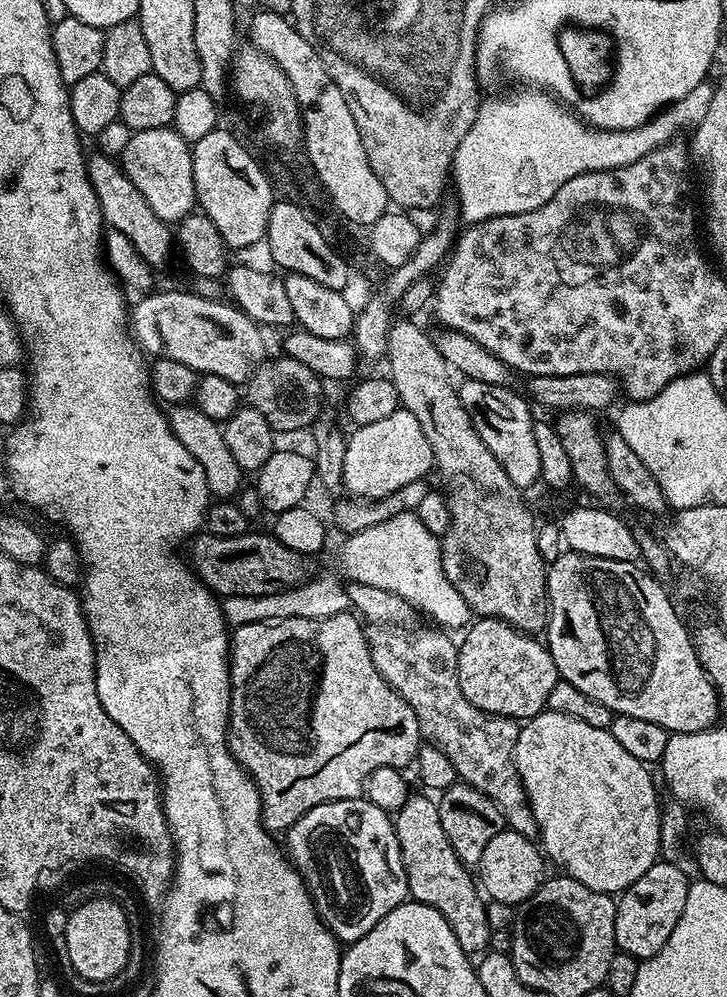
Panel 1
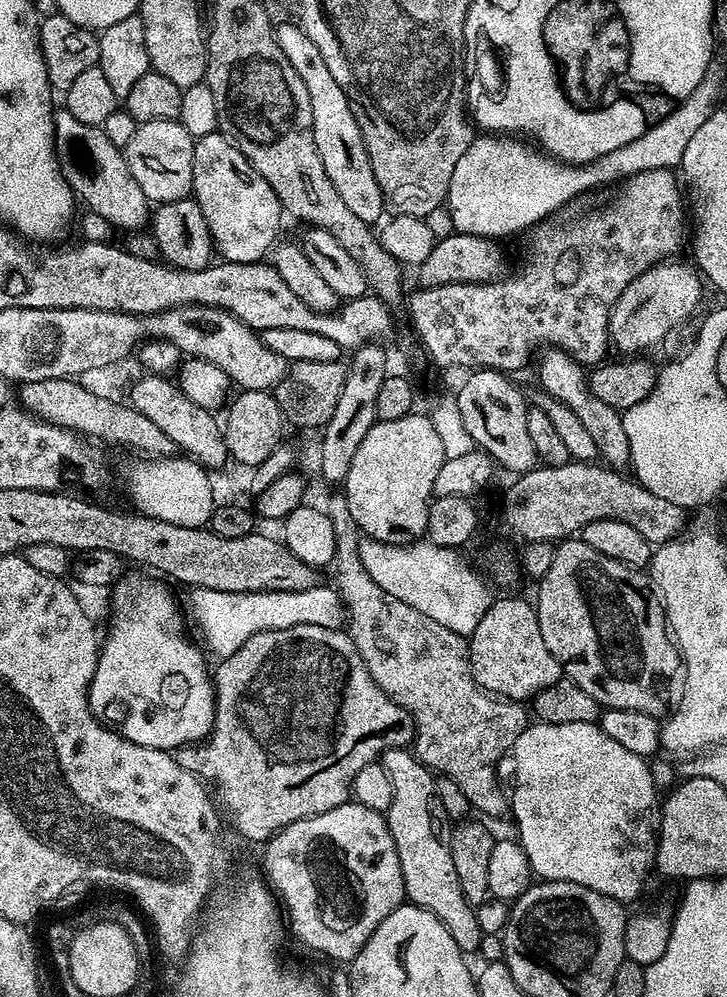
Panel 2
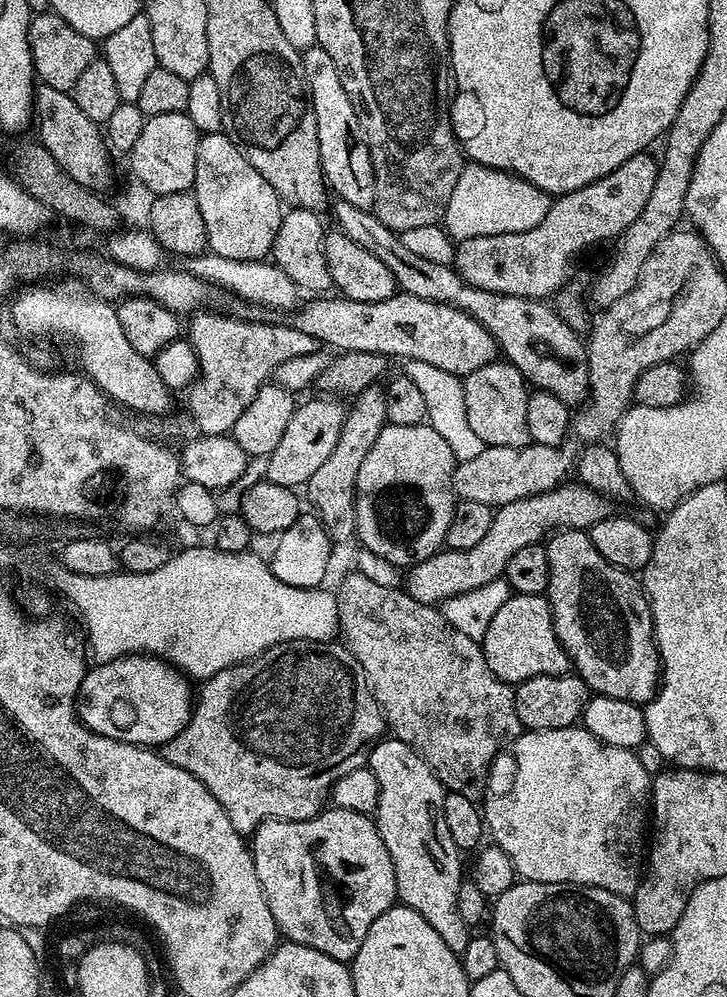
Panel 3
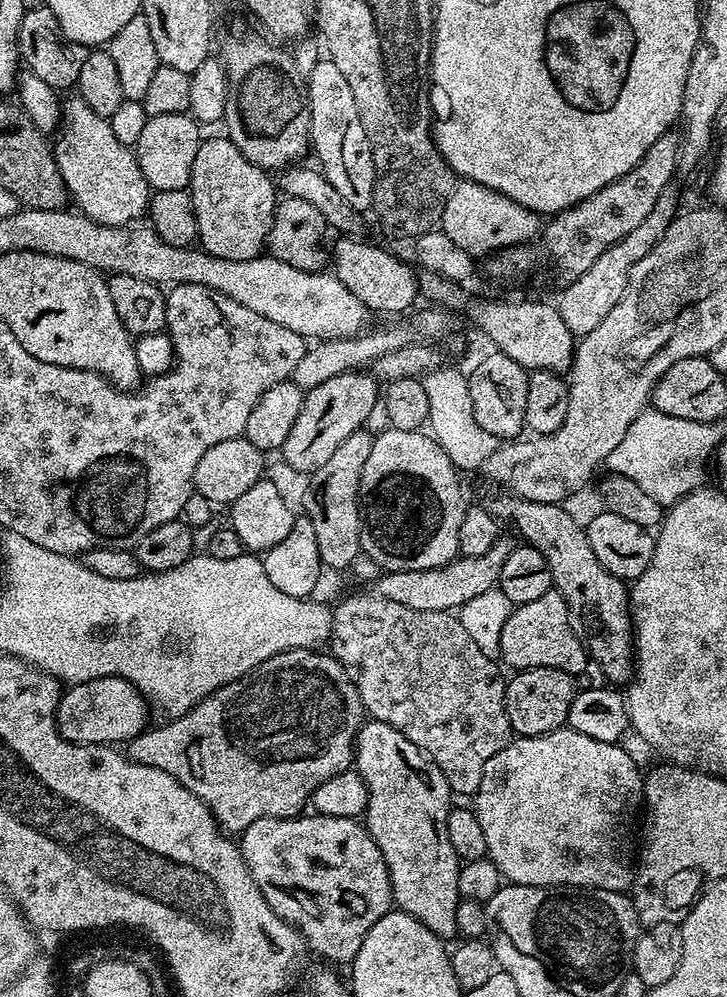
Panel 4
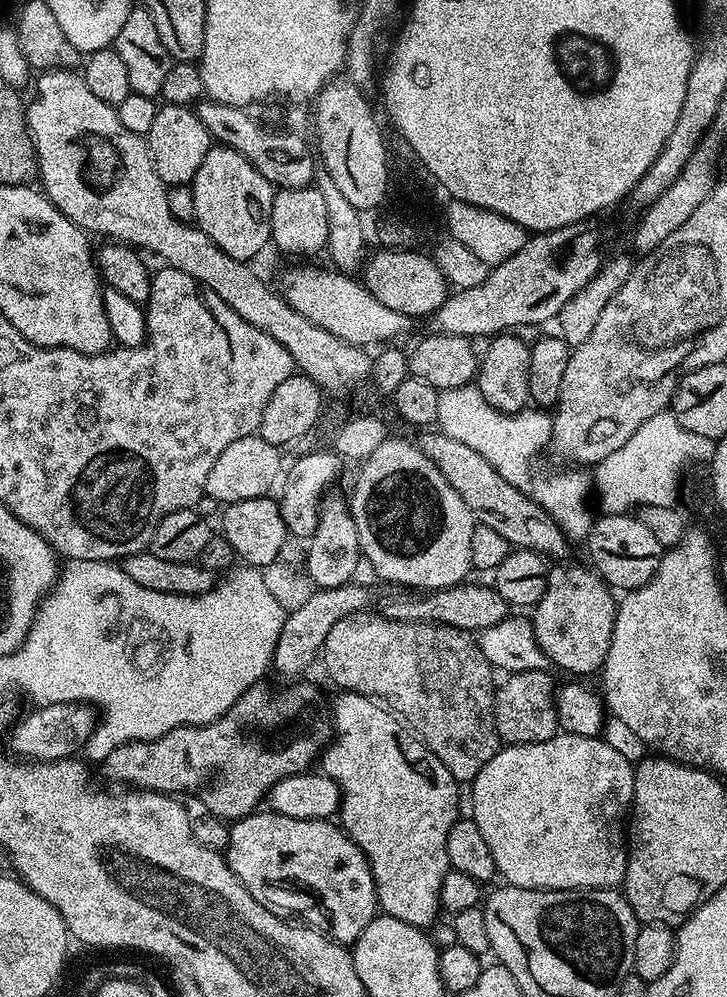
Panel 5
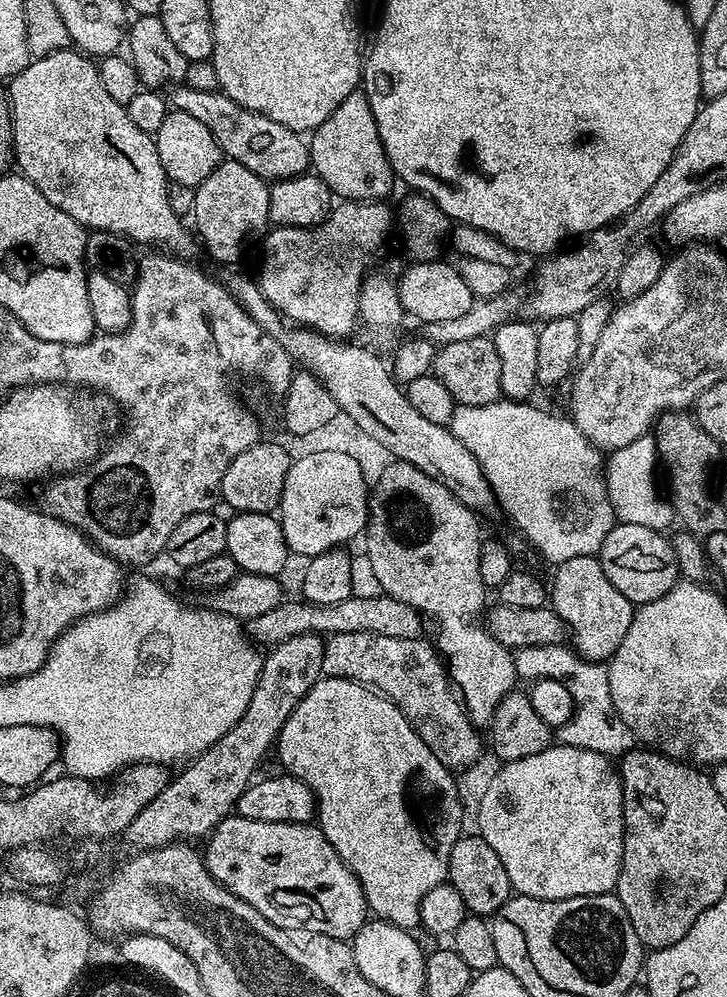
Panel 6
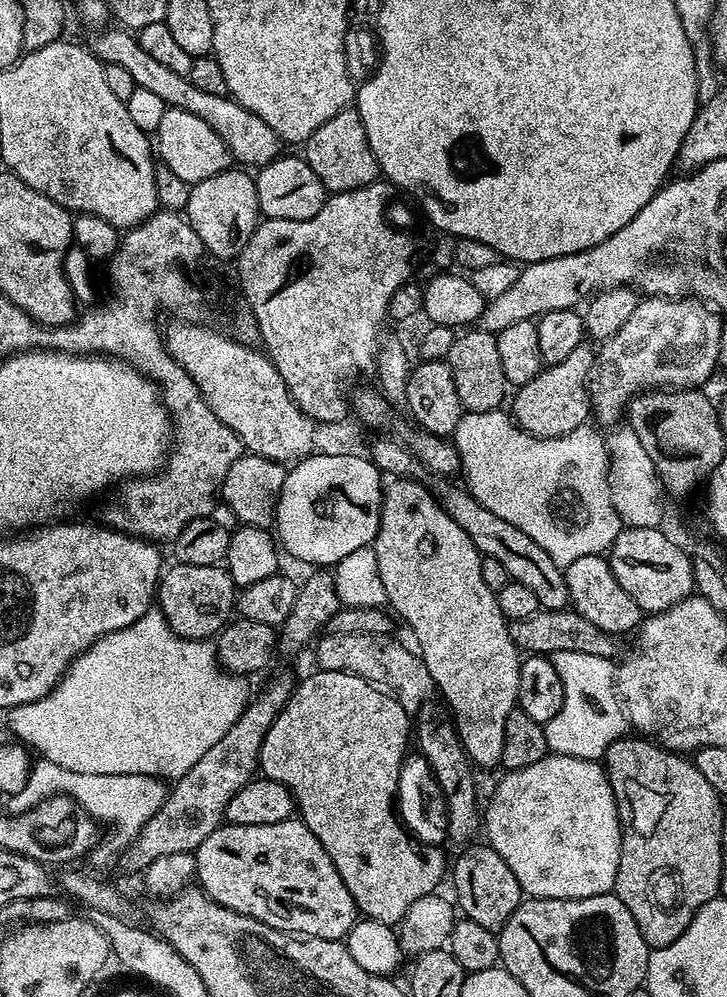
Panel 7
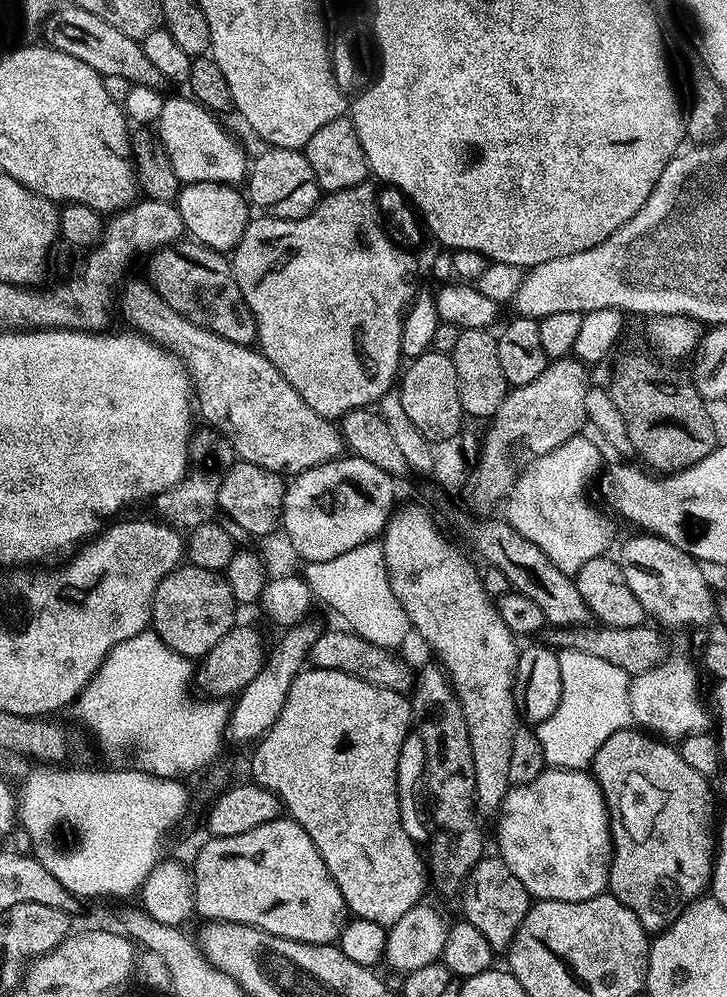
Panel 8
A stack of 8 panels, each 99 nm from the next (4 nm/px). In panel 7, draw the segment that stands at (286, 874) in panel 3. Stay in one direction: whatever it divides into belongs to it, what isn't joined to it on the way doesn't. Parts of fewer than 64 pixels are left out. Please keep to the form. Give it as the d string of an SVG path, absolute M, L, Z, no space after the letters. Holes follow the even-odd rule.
M299 818L262 826L238 826L224 822L198 845L194 855L195 879L209 898L279 932L343 941L357 922L358 909L350 890L346 888L346 882L338 874L322 842Z

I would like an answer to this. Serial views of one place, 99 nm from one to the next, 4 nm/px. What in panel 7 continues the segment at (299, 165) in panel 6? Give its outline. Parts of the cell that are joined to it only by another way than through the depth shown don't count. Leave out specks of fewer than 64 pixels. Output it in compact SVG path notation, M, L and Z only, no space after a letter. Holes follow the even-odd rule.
M120 26L110 28L95 33L96 41L90 44L90 51L104 64L124 67L130 74L130 78L134 78L137 88L145 88L151 90L153 94L158 94L158 98L162 98L162 102L166 102L169 108L181 108L202 118L202 122L206 122L206 126L210 126L210 130L214 130L214 134L222 138L222 142L228 147L229 157L235 163L236 160L240 163L237 165L259 170L281 155L280 136L274 130L270 130L270 126L262 122L262 118L247 112L238 101L232 99L231 95L215 96L198 90L197 86L191 84L189 77L174 74L174 70L162 66L162 62L150 58L150 54L142 50L137 37L131 31Z

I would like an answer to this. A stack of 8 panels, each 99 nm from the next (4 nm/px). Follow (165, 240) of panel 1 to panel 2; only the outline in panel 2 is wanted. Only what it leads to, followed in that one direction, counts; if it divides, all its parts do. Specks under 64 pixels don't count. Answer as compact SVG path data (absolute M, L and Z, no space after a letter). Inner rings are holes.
M67 110L57 111L54 119L56 153L60 157L61 171L67 177L73 192L82 201L83 207L94 214L102 214L102 218L106 218L106 222L110 222L113 229L124 228L125 233L143 229L150 220L150 201L146 198L146 194L142 194L142 186L138 186L134 174L130 174L130 166L126 162L122 149L114 146L110 138L106 138L103 127L95 128L86 122L78 122L78 118L74 118L74 114L70 114Z

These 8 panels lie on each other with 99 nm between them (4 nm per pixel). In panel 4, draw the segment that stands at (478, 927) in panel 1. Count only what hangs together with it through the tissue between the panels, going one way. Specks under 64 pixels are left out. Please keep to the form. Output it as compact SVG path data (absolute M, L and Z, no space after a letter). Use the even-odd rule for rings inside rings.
M369 719L360 727L360 733L356 735L356 750L354 753L354 768L360 773L361 778L366 782L368 787L368 811L366 813L366 827L368 833L374 838L374 842L378 846L378 850L382 850L382 858L388 867L390 874L390 882L392 883L392 898L395 907L399 911L410 914L414 918L418 918L418 922L422 922L422 926L426 926L435 936L439 936L441 940L451 941L451 936L457 935L456 927L458 926L458 906L461 902L460 891L458 890L458 874L460 873L460 865L462 863L459 856L456 855L454 846L450 846L450 834L446 834L446 822L448 816L452 813L454 807L454 793L452 787L446 782L446 778L442 774L442 770L438 770L438 766L430 757L423 752L418 746L414 746L414 742L410 742L410 738L406 738L398 730L394 730L394 726L383 724L380 720Z

